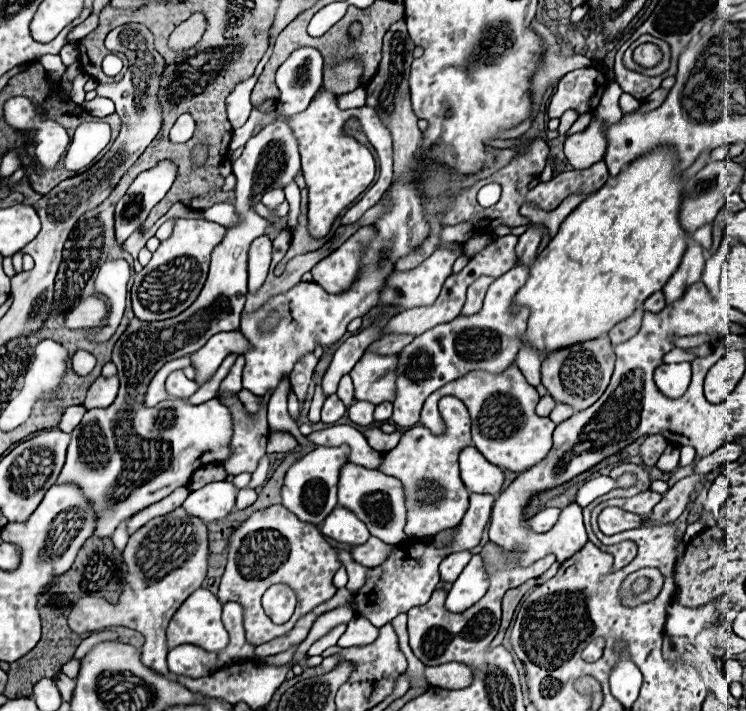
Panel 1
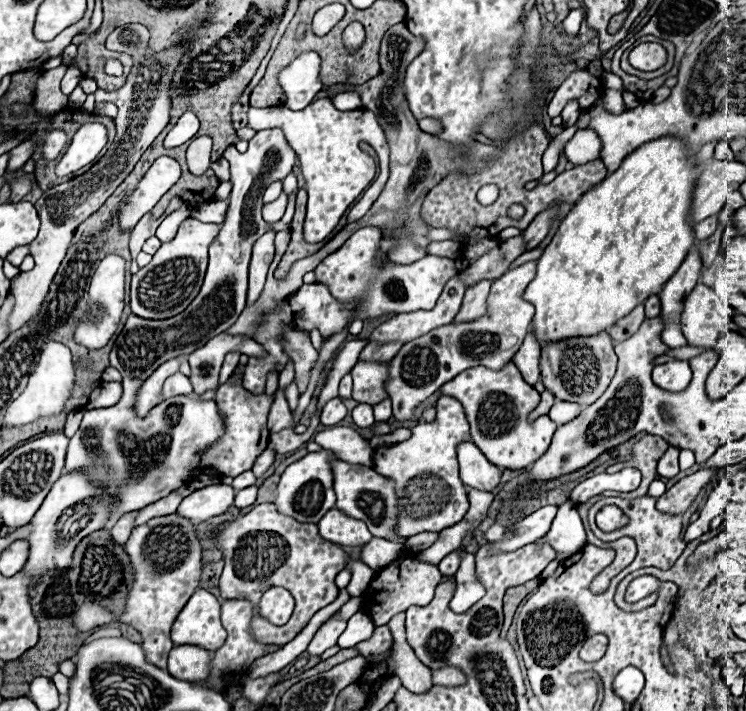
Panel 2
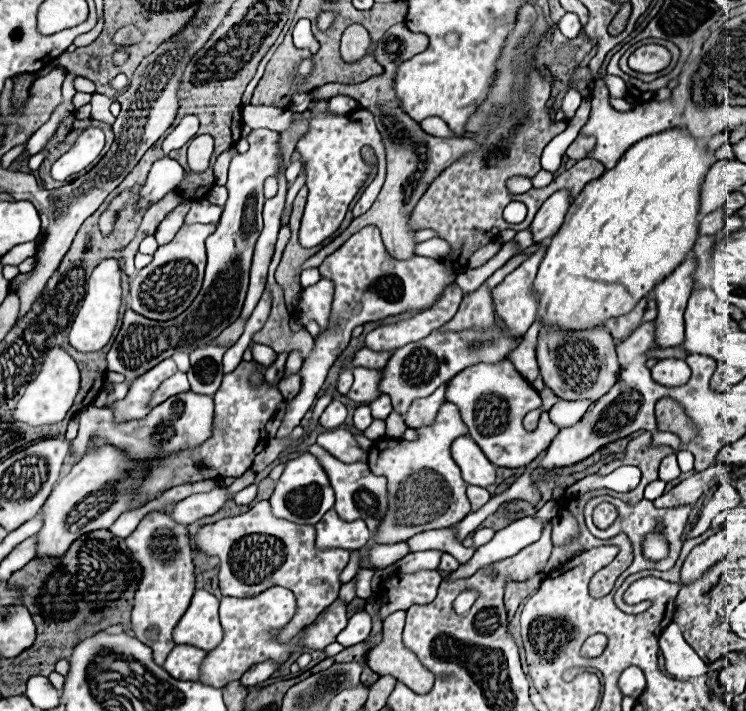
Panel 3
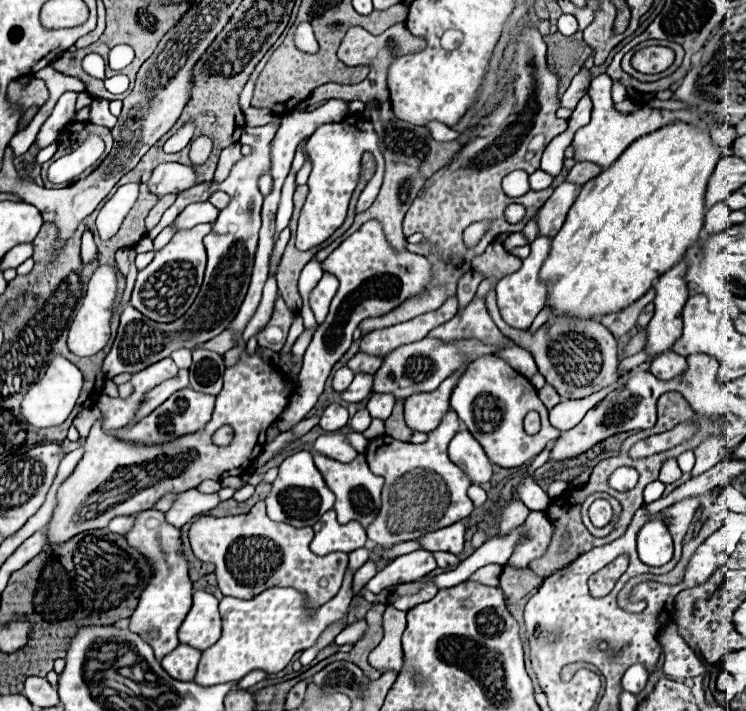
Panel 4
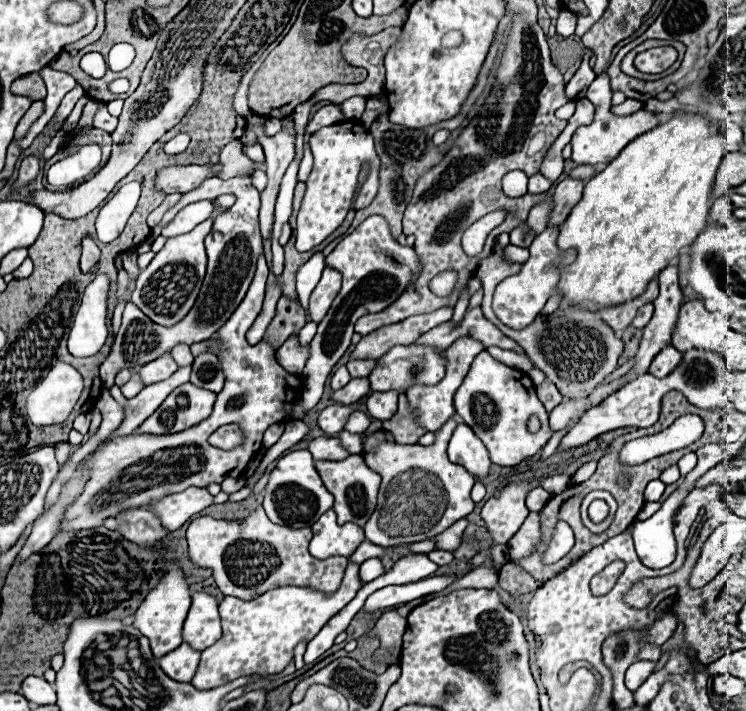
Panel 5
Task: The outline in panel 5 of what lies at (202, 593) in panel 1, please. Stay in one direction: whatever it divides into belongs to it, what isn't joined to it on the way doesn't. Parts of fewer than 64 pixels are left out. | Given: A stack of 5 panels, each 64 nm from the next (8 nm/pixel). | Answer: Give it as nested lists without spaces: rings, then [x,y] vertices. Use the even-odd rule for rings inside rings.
[[[204,592],[192,594],[192,606],[184,622],[182,636],[184,636],[184,642],[188,642],[196,650],[204,650],[212,646],[222,636],[218,602],[214,596]]]

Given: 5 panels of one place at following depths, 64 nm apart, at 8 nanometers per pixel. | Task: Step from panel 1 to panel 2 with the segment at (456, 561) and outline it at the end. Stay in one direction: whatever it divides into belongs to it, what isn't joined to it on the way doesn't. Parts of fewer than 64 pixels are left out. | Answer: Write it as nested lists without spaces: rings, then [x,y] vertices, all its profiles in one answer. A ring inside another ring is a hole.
[[[450,552],[450,554],[448,554],[448,556],[438,564],[440,572],[442,572],[444,576],[450,576],[450,578],[456,574],[458,566],[460,566],[460,556],[458,556],[456,552]]]

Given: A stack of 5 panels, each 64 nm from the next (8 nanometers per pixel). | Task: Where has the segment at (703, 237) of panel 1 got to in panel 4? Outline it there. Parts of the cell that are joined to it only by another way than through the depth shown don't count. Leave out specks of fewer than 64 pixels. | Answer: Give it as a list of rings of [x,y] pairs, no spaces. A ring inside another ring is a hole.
[[[718,202],[714,204],[704,218],[704,232],[722,232],[728,226],[728,216],[730,216],[730,208],[726,202]]]

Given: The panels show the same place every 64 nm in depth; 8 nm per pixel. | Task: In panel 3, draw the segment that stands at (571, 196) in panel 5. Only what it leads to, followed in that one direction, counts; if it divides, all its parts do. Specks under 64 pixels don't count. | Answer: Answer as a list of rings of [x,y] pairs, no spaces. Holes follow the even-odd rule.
[[[568,190],[554,192],[542,204],[542,208],[534,216],[534,222],[530,224],[534,242],[540,242],[540,240],[544,240],[548,236],[554,236],[558,232],[560,224],[564,222],[564,216],[568,212],[568,206],[570,206],[570,192]]]

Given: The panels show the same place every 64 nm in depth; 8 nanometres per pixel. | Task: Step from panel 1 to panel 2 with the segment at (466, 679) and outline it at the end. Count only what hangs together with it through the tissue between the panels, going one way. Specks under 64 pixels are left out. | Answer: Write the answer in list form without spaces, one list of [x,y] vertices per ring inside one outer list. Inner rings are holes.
[[[441,668],[434,670],[432,680],[434,680],[434,684],[444,684],[444,686],[464,684],[464,674],[458,668]]]

